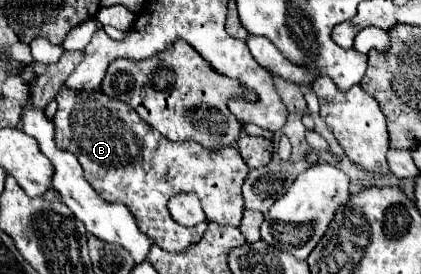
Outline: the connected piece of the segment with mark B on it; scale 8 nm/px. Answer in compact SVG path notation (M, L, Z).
M63 84L55 100L55 144L75 154L83 166L85 180L97 194L107 202L125 204L137 218L141 232L147 232L159 248L179 254L197 244L207 228L205 222L185 228L171 218L167 202L181 192L195 192L199 196L207 220L229 226L241 224L245 210L241 186L249 168L235 146L209 152L193 140L171 142L145 124L129 104L111 100L101 90L75 92Z

